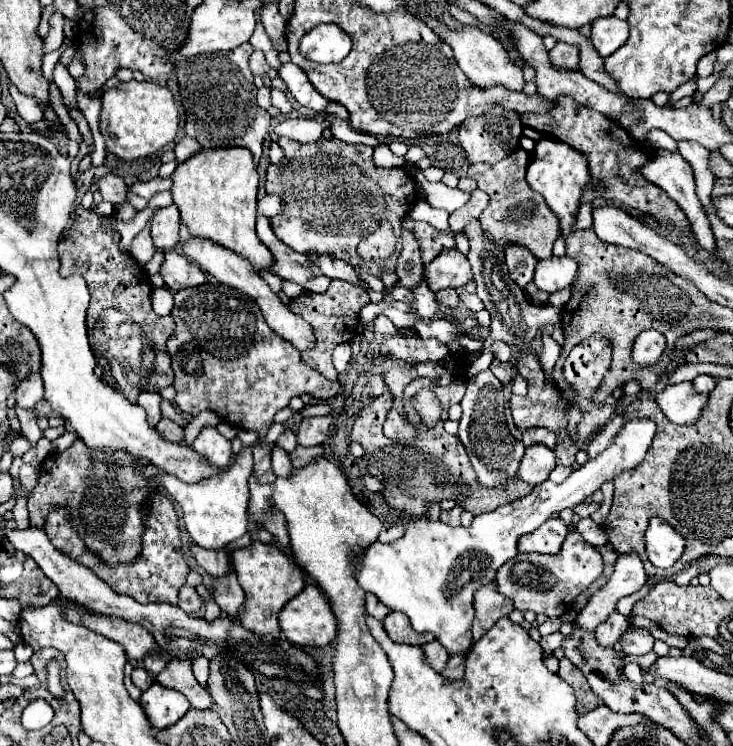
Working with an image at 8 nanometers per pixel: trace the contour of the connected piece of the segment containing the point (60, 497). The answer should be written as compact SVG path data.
M80 439L72 443L70 449L62 453L50 453L46 461L40 467L40 477L38 485L28 497L28 513L30 513L30 525L32 527L42 527L44 517L48 511L56 505L64 505L72 509L72 523L76 531L84 537L86 545L104 561L110 565L122 563L122 561L132 561L140 553L140 533L144 531L142 527L142 503L144 499L152 493L146 487L146 477L136 473L136 465L146 465L146 461L132 461L128 453L92 453Z

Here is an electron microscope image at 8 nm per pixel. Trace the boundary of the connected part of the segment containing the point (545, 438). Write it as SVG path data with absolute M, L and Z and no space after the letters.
M532 427L532 429L528 429L528 431L522 435L522 443L524 443L526 447L530 447L530 445L534 445L534 443L542 443L542 445L554 449L554 447L556 447L556 433L552 433L552 431L546 429L546 427Z

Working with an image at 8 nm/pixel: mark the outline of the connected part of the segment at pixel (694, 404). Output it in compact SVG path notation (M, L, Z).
M684 381L678 385L668 385L664 391L656 395L656 403L660 405L662 413L678 423L678 425L692 425L696 417L700 417L700 409L704 407L704 401L708 395L700 395L692 389L692 383Z

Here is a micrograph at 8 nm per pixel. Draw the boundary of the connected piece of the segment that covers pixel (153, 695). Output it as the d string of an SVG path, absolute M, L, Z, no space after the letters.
M152 683L148 691L142 693L140 705L144 707L150 723L154 729L166 729L190 709L190 703L178 691L166 689L160 683Z

